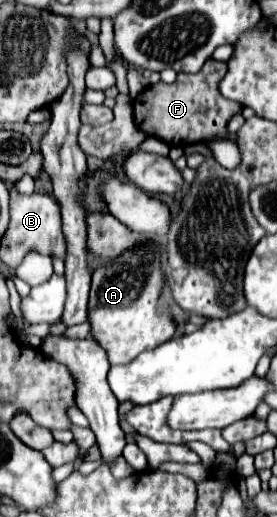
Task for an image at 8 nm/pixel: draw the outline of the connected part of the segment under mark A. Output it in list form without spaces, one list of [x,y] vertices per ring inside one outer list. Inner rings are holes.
[[[146,241],[146,243],[140,243],[140,245],[124,251],[122,255],[118,255],[112,261],[100,263],[92,273],[92,289],[90,289],[90,303],[88,303],[88,321],[92,325],[90,335],[106,349],[112,365],[130,363],[142,351],[156,349],[158,345],[172,339],[176,333],[176,323],[172,321],[172,317],[158,311],[160,295],[166,285],[166,273],[164,273],[166,263],[168,263],[166,255],[168,253],[166,253],[164,245],[160,245],[158,241]]]

